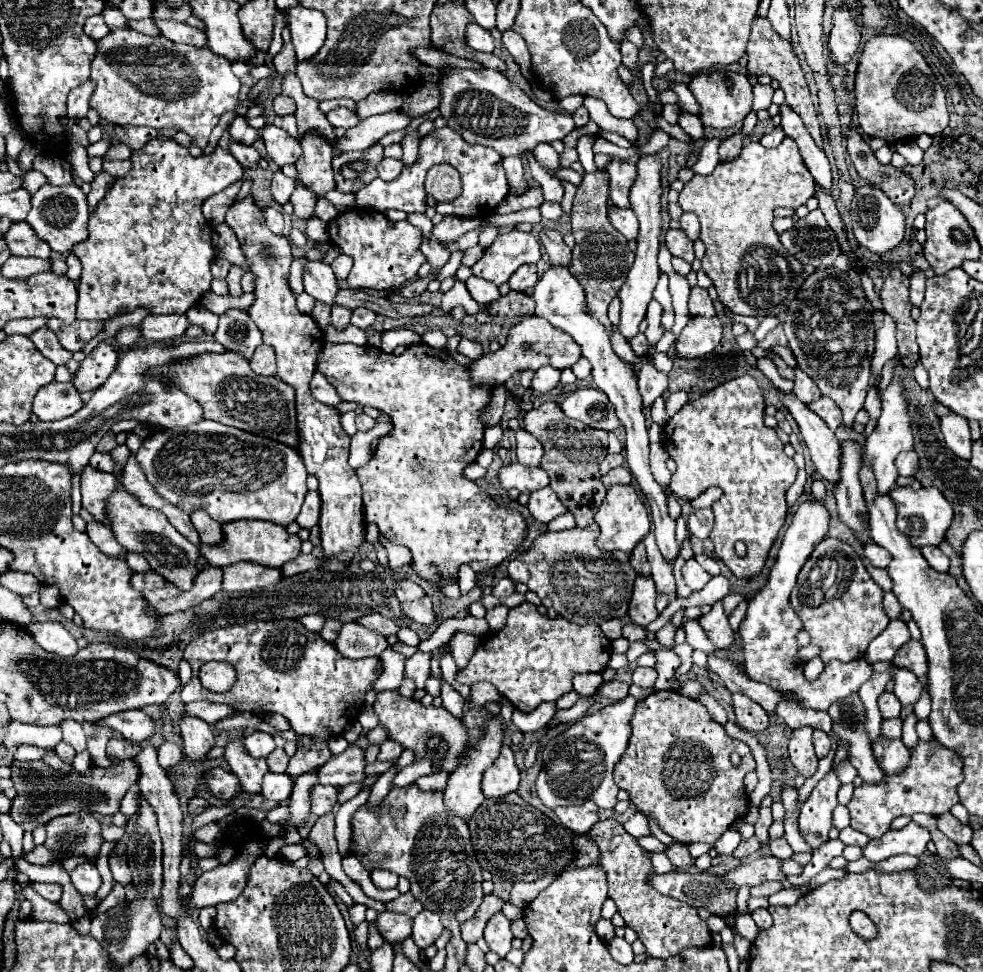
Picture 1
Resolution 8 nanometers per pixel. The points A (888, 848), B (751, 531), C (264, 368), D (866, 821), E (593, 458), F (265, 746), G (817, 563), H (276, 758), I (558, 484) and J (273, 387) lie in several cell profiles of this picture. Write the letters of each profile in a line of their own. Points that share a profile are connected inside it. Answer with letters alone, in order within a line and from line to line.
A
B
C
D
E I
F
G
H
J

